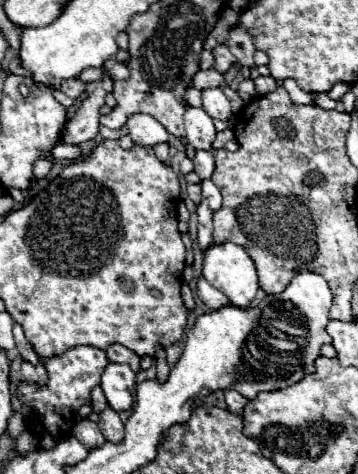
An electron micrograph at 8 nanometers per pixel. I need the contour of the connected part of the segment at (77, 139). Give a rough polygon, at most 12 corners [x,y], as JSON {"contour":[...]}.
{"contour":[[66,80],[64,94],[88,98],[66,124],[60,142],[96,138],[100,112],[114,80]]}

